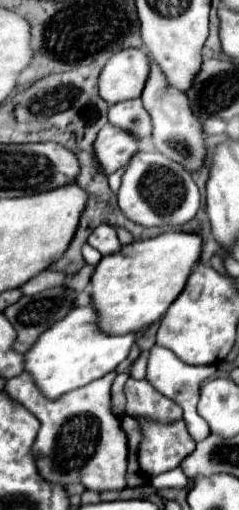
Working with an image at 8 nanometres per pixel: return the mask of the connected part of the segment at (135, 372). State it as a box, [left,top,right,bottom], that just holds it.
[130,352,148,378]

